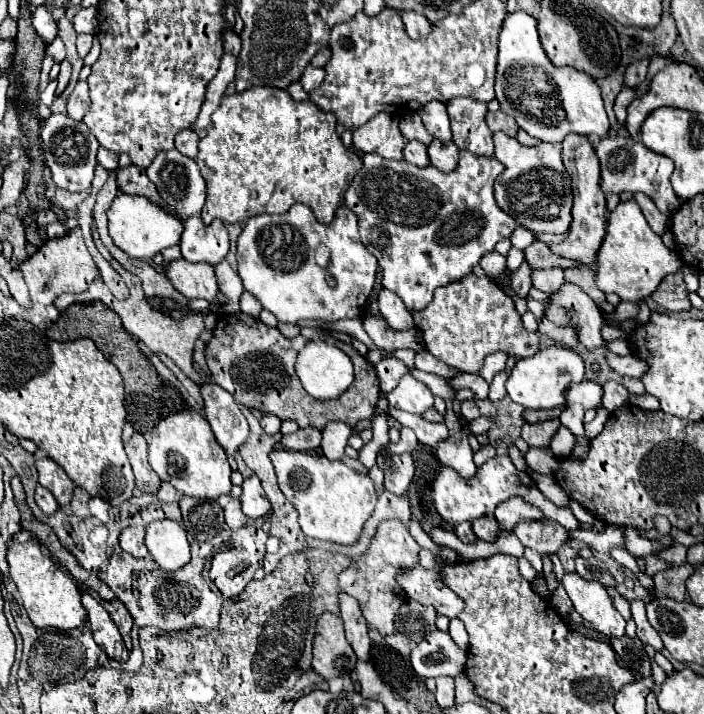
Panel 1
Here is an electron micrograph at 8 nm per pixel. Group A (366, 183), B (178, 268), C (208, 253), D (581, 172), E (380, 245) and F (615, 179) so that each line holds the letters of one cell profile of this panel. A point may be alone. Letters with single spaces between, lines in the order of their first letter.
A E
B
C
D
F

